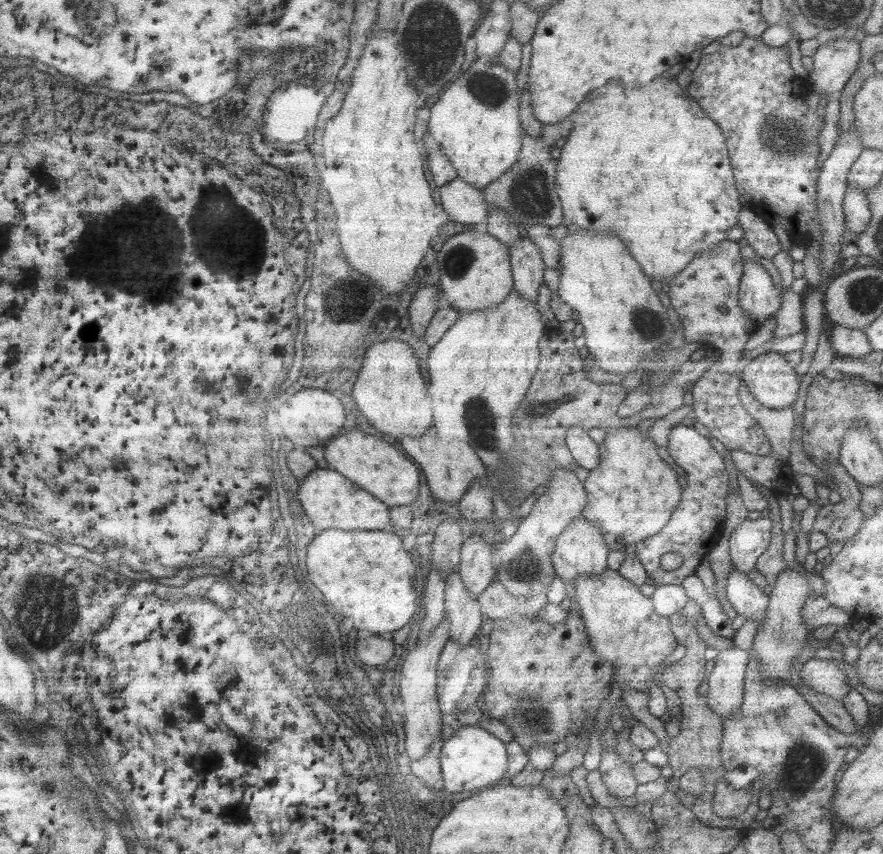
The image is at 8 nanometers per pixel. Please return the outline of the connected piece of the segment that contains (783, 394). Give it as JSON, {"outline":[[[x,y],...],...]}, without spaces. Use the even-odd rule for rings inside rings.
{"outline":[[[773,352],[755,356],[742,368],[739,377],[754,400],[775,410],[791,405],[800,385],[784,356]]]}

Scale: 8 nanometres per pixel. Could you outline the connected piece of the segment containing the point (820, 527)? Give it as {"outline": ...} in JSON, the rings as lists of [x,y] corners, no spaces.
{"outline":[[[829,463],[829,474],[837,487],[838,503],[820,506],[816,512],[811,531],[825,534],[826,541],[843,542],[855,535],[861,527],[863,512],[859,510],[860,490],[847,471],[839,464]]]}

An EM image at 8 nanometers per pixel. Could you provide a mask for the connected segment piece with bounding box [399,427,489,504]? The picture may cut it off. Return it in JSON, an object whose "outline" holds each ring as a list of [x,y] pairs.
{"outline":[[[427,427],[427,431],[417,438],[401,436],[399,446],[401,446],[403,454],[407,454],[411,461],[417,465],[417,468],[423,472],[430,496],[437,501],[443,501],[443,503],[458,504],[461,496],[475,479],[483,479],[486,477],[485,474],[489,474],[468,442],[457,439],[449,442],[442,441],[435,434],[433,427]]]}

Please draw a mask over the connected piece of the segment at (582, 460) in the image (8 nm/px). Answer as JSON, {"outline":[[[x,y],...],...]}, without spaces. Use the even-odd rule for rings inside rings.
{"outline":[[[567,427],[564,440],[571,458],[581,468],[591,470],[599,463],[598,444],[587,435],[583,427]]]}

